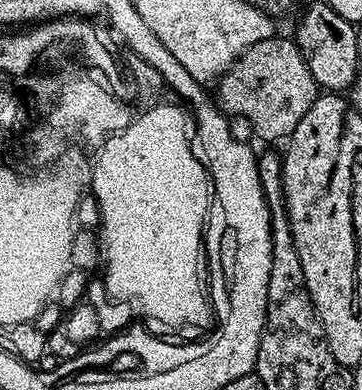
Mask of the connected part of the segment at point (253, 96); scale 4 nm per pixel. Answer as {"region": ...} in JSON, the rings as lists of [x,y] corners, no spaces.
{"region":[[[283,35],[251,45],[228,68],[215,89],[215,100],[225,114],[233,118],[244,116],[249,127],[268,141],[291,137],[294,127],[302,123],[302,115],[310,111],[318,96],[318,86],[314,75],[310,75],[310,67],[306,67],[306,59],[302,59],[295,40]]]}

